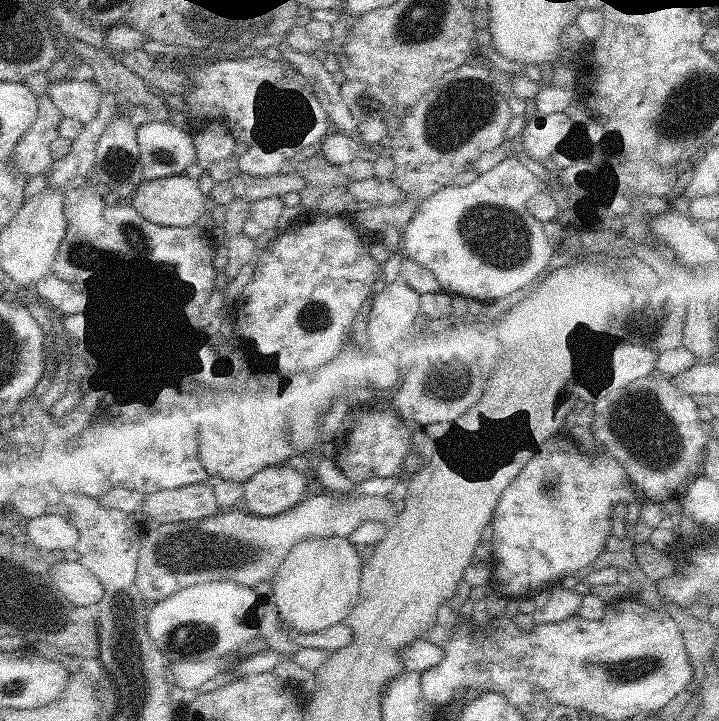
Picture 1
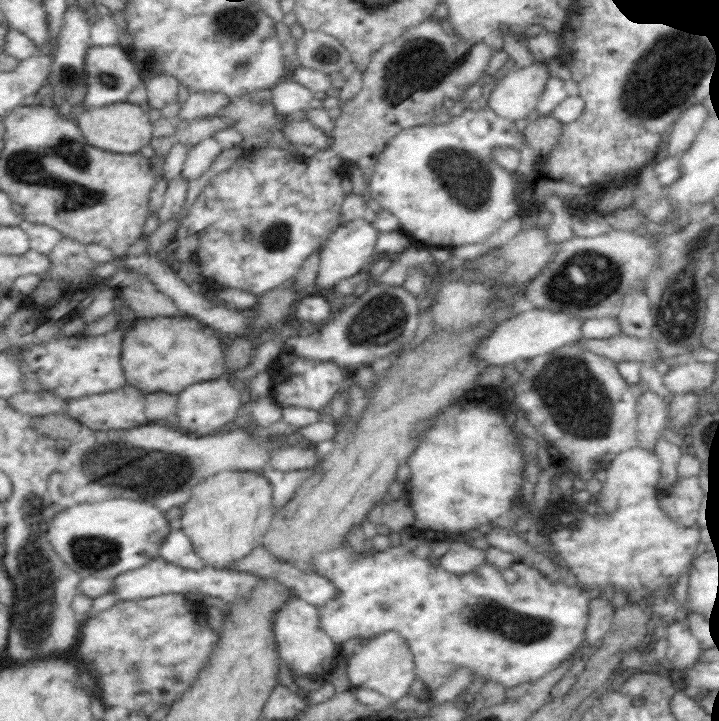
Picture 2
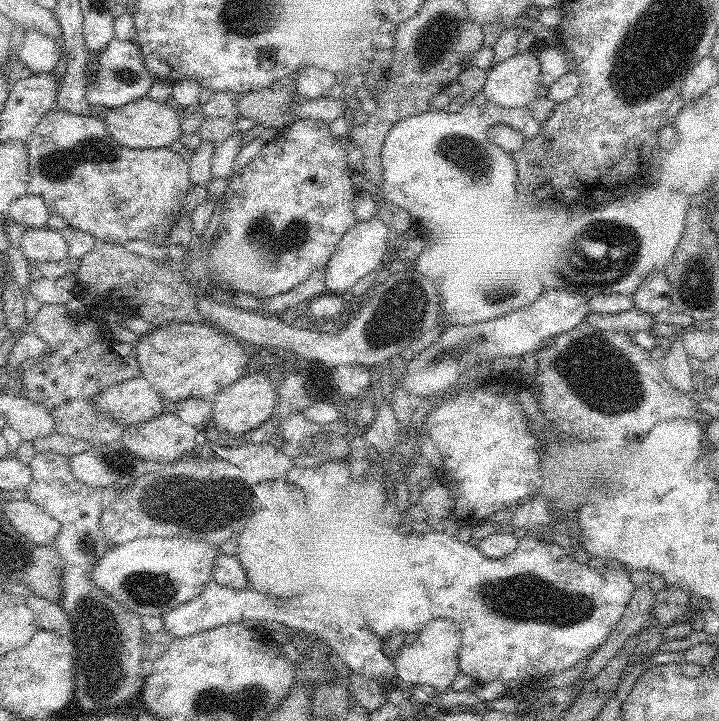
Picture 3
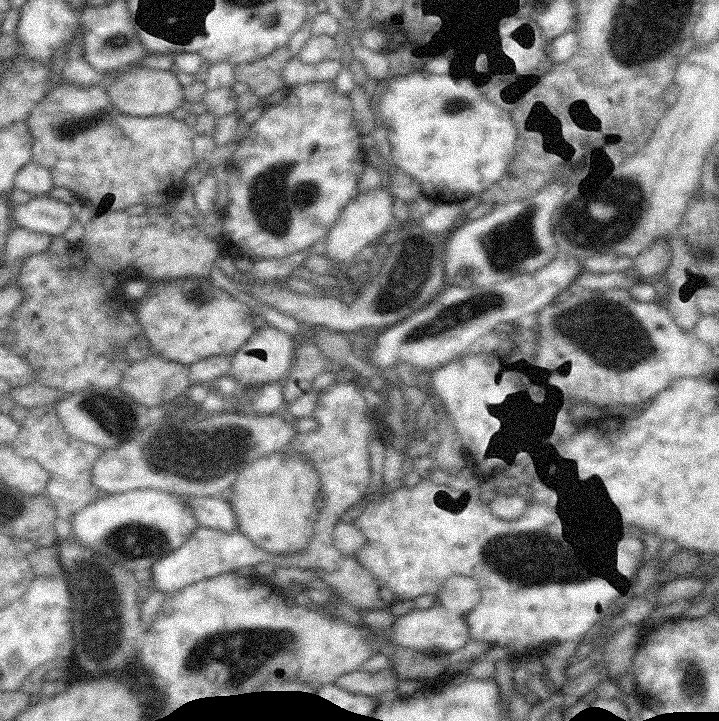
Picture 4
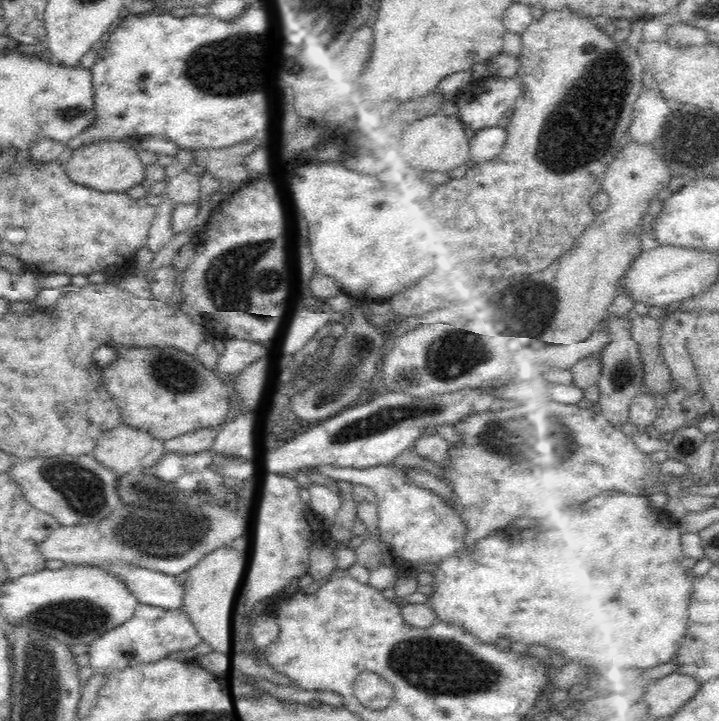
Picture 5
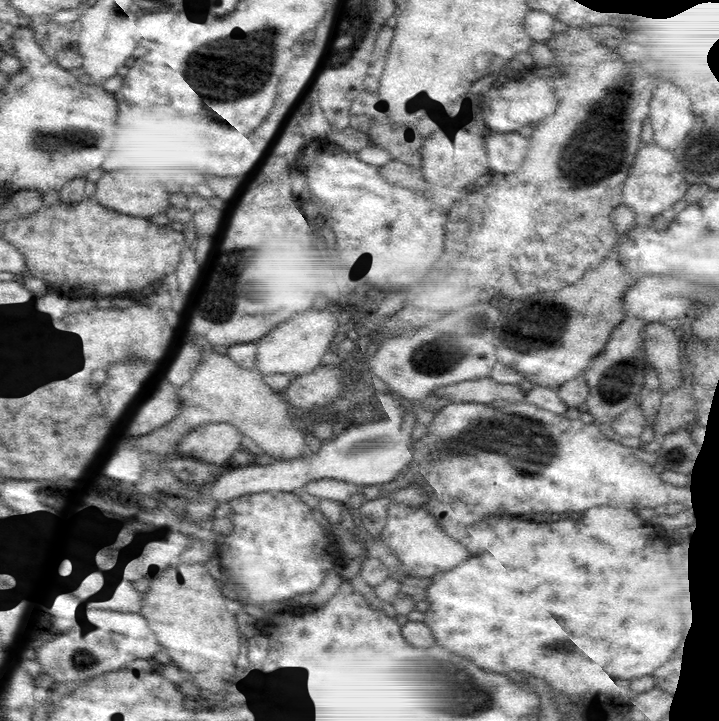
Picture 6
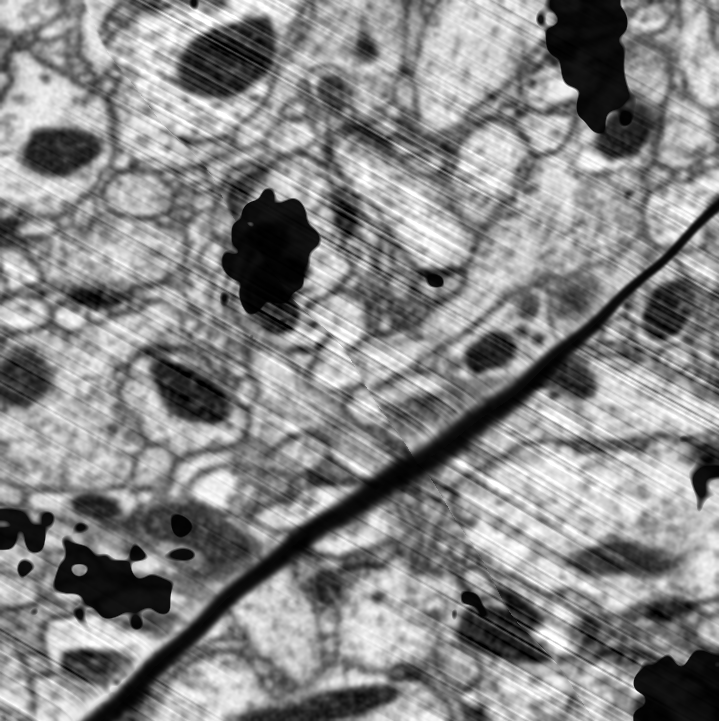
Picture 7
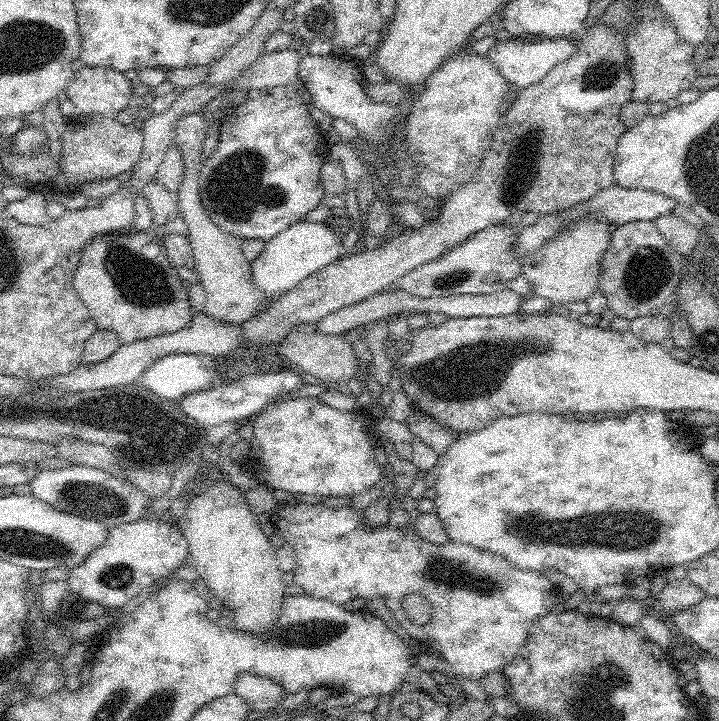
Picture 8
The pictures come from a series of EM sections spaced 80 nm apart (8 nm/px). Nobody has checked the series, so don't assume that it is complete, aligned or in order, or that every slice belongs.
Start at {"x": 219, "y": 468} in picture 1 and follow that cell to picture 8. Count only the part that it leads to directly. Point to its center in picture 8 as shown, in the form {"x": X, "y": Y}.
{"x": 137, "y": 298}

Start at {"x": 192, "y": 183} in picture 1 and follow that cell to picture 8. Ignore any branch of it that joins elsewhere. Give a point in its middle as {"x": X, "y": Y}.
{"x": 102, "y": 91}

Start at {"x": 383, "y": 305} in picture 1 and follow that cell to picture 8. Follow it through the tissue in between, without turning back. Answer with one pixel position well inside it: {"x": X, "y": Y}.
{"x": 306, "y": 247}

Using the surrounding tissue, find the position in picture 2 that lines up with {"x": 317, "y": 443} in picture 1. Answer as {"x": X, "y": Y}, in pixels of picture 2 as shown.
{"x": 248, "y": 368}

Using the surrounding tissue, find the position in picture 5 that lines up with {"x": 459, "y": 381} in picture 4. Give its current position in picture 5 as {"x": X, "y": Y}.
{"x": 390, "y": 481}

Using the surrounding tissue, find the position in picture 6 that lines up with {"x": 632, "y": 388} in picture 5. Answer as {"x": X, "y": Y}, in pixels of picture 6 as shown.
{"x": 624, "y": 398}

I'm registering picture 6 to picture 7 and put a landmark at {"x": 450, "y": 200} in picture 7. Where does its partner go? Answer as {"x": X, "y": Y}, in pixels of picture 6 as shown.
{"x": 404, "y": 213}

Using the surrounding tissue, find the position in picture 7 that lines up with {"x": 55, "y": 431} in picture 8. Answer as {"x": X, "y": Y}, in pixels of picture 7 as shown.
{"x": 108, "y": 545}

